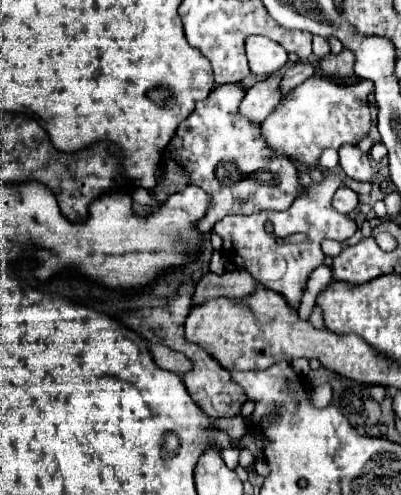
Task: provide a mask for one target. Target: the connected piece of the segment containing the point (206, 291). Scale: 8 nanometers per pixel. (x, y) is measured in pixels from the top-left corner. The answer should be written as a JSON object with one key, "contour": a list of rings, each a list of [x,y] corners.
{"contour":[[[233,270],[225,274],[207,272],[193,294],[193,304],[203,304],[209,298],[217,296],[247,296],[257,288],[257,282],[245,270]]]}

